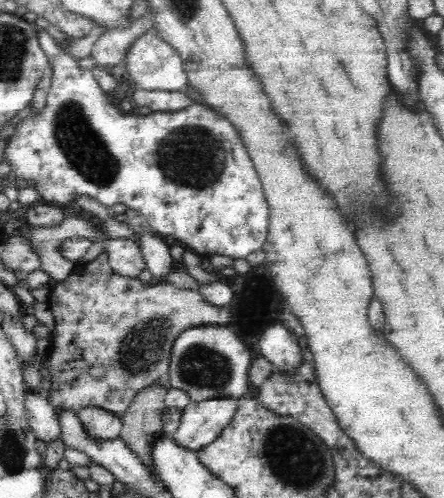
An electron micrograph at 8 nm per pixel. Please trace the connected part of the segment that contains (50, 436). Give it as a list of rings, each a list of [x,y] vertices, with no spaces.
[[[28,391],[25,397],[28,427],[36,435],[36,440],[41,440],[46,445],[58,439],[62,441],[59,417],[46,399],[46,395]]]

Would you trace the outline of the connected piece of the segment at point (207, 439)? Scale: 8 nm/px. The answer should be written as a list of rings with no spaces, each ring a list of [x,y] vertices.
[[[212,398],[191,402],[183,408],[180,426],[172,433],[175,444],[198,451],[218,438],[218,434],[230,424],[242,399]]]

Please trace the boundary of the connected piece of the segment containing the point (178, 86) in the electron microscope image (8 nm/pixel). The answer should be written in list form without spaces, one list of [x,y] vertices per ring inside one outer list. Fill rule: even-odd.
[[[155,25],[133,42],[126,57],[126,68],[137,88],[142,90],[182,91],[187,86],[187,74],[178,51],[160,37]]]

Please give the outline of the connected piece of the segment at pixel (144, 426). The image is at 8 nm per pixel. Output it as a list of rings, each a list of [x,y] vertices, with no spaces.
[[[164,385],[142,388],[121,416],[122,428],[119,437],[152,471],[154,462],[150,455],[150,442],[163,430],[162,417],[167,407],[167,392],[168,388]]]

